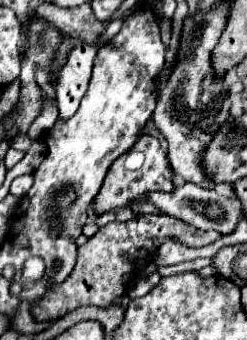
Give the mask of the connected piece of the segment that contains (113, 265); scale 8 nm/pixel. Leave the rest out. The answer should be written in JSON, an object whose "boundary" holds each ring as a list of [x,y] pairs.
{"boundary":[[[135,214],[135,218],[127,222],[109,222],[77,248],[77,264],[69,278],[63,284],[49,286],[47,292],[31,304],[29,312],[35,320],[45,322],[57,320],[79,306],[91,304],[107,308],[129,290],[129,284],[137,278],[137,264],[143,262],[145,256],[153,256],[163,242],[175,240],[185,246],[207,246],[219,236],[221,234],[215,230],[197,230],[187,222],[165,214]]]}

